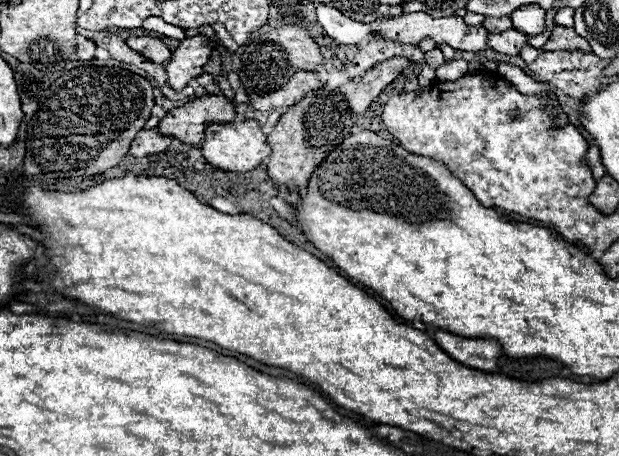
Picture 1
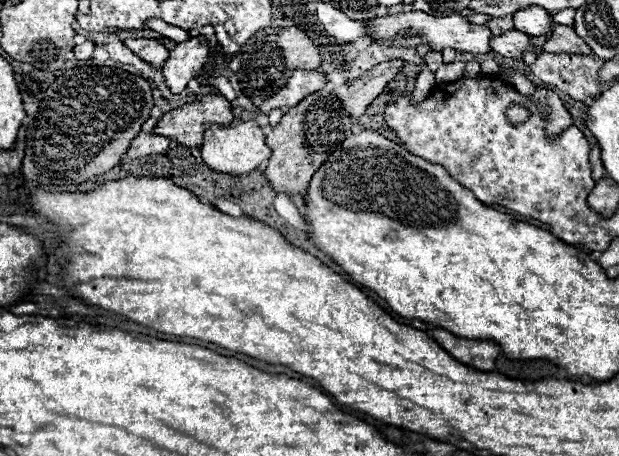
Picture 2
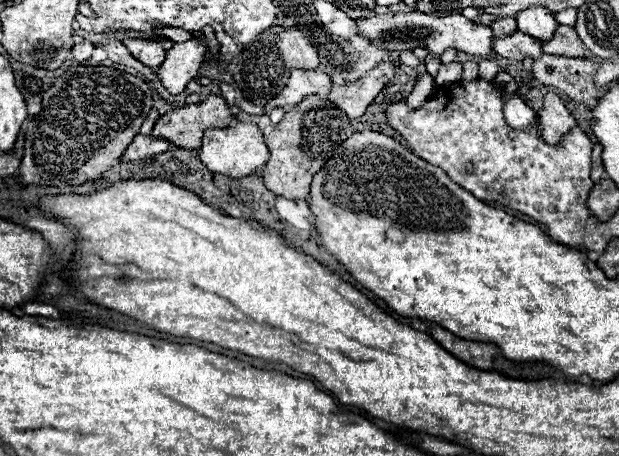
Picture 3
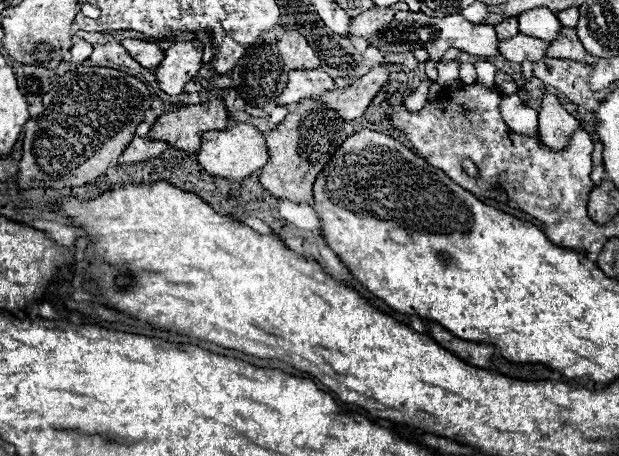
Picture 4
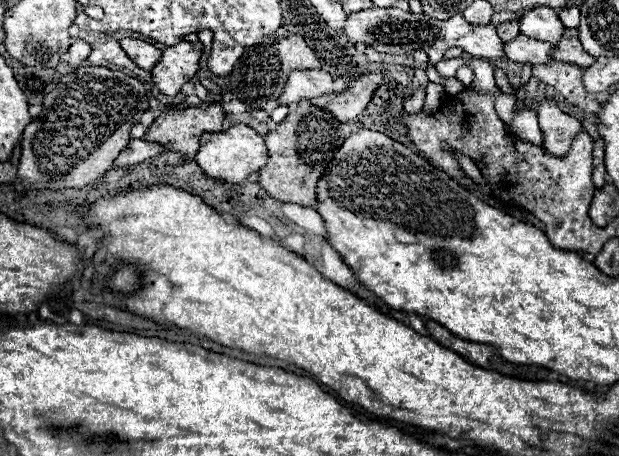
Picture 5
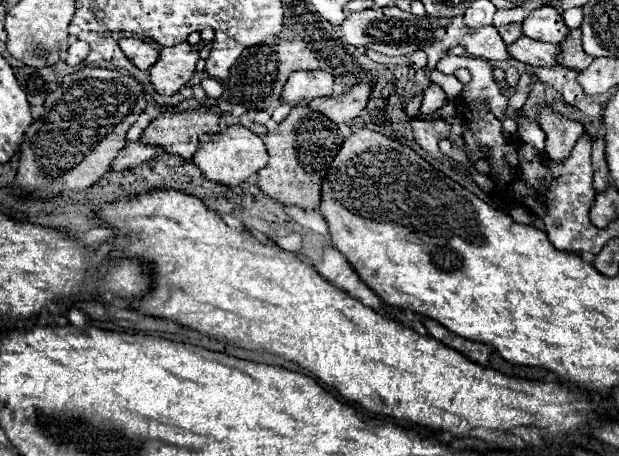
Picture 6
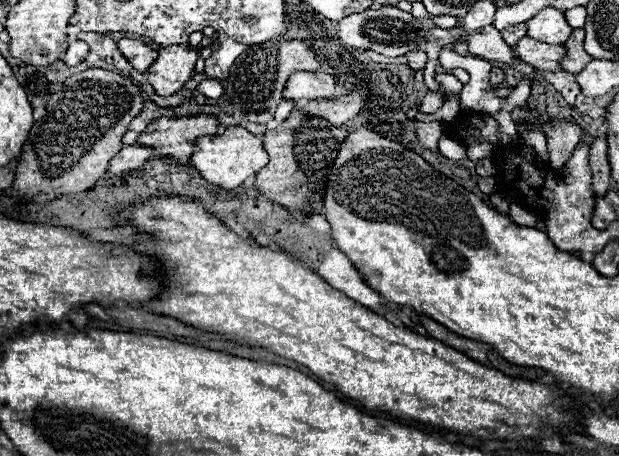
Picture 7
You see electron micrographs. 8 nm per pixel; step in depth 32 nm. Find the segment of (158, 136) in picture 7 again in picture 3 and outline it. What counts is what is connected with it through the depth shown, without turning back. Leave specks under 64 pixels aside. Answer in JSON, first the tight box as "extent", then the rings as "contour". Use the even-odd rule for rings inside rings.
{"extent":[152,94,232,148],"contour":[[[210,94],[198,104],[186,104],[184,108],[162,114],[152,136],[164,136],[166,140],[180,144],[180,148],[200,148],[204,130],[224,128],[230,126],[230,122],[232,114],[226,100]]]}

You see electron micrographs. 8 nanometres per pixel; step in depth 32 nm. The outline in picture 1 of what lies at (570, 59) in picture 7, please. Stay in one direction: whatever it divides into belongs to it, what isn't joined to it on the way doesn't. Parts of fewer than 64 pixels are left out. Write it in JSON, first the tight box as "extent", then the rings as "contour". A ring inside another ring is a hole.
{"extent":[542,26,590,52],"contour":[[[554,26],[548,42],[542,46],[542,50],[584,50],[590,52],[588,40],[578,36],[572,28]]]}

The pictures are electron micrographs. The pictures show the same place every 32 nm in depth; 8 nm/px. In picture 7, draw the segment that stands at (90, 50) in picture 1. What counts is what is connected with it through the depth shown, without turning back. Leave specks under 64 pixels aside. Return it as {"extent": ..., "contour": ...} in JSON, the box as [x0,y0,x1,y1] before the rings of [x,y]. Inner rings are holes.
{"extent":[64,40,88,66],"contour":[[[76,40],[76,42],[72,42],[72,44],[68,46],[66,56],[64,56],[64,62],[66,62],[68,66],[78,66],[78,64],[86,58],[86,54],[88,54],[88,44],[82,42],[82,40]]]}

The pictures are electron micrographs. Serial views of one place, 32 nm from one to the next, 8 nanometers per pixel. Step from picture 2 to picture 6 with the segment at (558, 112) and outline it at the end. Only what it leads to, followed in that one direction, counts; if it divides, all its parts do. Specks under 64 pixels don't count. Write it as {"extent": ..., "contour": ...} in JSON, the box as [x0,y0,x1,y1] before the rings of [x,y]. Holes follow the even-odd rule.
{"extent":[538,106,584,162],"contour":[[[550,106],[540,110],[538,122],[546,134],[546,154],[558,162],[568,158],[574,142],[584,134],[584,126],[580,122],[554,112]]]}

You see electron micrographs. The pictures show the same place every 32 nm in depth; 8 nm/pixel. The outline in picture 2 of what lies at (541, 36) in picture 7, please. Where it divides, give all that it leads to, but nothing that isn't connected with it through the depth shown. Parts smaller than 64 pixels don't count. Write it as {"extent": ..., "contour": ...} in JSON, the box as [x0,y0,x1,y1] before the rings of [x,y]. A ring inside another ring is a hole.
{"extent":[514,8,552,36],"contour":[[[524,8],[520,12],[514,12],[514,28],[528,34],[528,36],[542,36],[552,32],[552,24],[548,18],[548,12],[544,8]]]}

